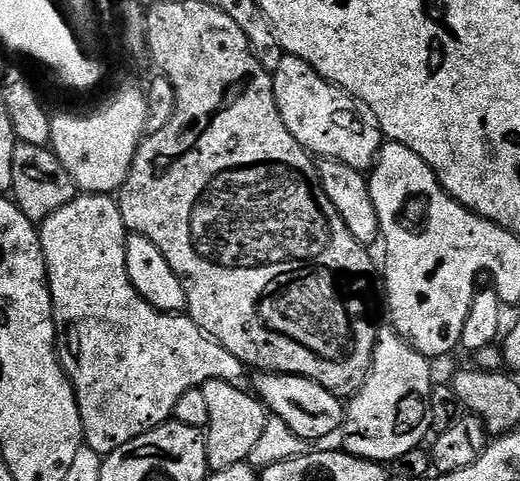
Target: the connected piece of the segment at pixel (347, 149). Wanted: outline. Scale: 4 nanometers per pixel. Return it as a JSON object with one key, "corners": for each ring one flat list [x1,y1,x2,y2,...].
{"corners":[[285,54,282,64,271,71,271,76,278,112,286,128,290,128,290,136,294,136,304,150,321,159,333,158,355,170,371,171,386,139,379,126,364,123,363,116,356,111,357,103,348,91,325,80,306,64,306,60,293,54]]}

